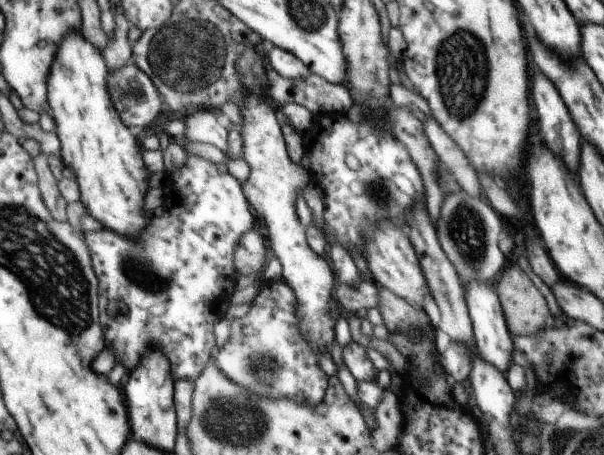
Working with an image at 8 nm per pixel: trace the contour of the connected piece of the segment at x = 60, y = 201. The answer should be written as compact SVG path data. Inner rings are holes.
M39 153L35 156L34 167L36 167L36 173L38 173L38 187L40 187L40 195L44 199L46 207L50 210L50 213L59 222L68 222L68 206L66 199L62 197L60 189L58 189L58 181L56 177L52 175L50 171L50 165L48 165L48 157L44 153Z

